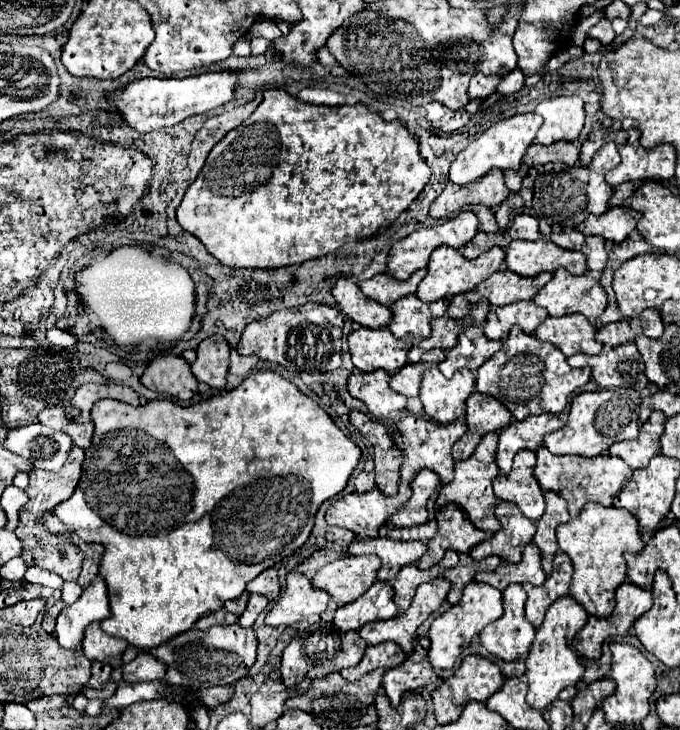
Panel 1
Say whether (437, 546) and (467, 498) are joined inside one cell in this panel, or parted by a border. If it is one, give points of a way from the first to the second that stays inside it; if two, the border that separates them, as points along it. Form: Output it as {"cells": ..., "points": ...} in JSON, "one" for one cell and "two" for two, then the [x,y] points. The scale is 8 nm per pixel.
{"cells":"two","points":[[436,506],[443,506],[449,503],[457,504],[465,510],[470,522],[474,526],[477,526],[480,530],[493,533]]}

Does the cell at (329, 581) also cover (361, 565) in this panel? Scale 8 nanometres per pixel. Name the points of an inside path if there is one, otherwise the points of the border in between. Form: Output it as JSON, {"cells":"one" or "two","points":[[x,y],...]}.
{"cells":"one","points":[[345,576]]}

